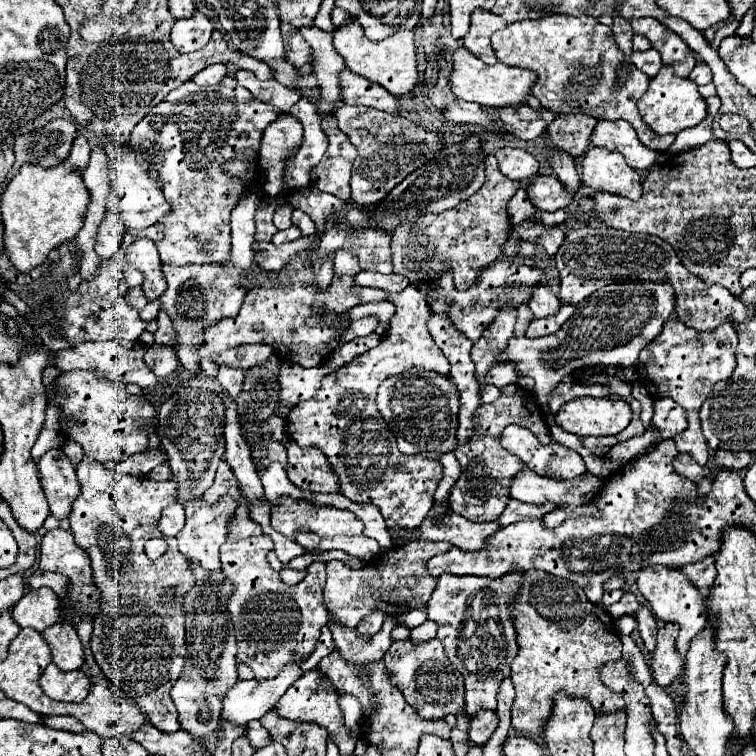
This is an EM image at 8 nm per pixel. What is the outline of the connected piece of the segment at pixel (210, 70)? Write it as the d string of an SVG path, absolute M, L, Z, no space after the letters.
M215 63L215 65L209 65L205 67L201 73L197 73L191 81L197 83L197 85L217 85L223 77L225 77L227 69L223 63Z

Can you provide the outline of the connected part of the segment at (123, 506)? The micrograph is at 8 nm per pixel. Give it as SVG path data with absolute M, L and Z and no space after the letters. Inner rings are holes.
M83 457L75 465L75 471L81 493L69 513L71 533L77 545L91 557L97 587L109 577L107 597L103 599L101 613L93 621L91 651L111 683L117 685L157 729L173 733L181 729L181 725L169 689L177 683L185 663L183 599L193 589L195 577L187 569L187 559L177 549L169 549L159 559L151 561L143 553L143 545L151 537L151 531L157 529L161 511L175 503L177 483L173 479L153 481L149 477L121 475L89 457ZM169 585L177 589L177 603L173 607L161 607L157 597L161 589Z

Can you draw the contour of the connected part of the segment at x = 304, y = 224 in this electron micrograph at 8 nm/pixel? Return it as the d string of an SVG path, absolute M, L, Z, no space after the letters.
M295 209L295 211L293 211L293 225L295 225L295 227L299 227L299 229L303 231L303 235L313 235L313 233L315 233L313 219L311 219L307 213L299 211L299 209Z

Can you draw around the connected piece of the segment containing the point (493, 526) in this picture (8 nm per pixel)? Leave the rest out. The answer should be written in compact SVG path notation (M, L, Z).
M433 505L433 509L427 513L425 521L417 527L421 531L423 541L447 541L459 549L473 551L483 547L485 539L493 535L501 525L495 523L473 523L457 513L453 513L449 507Z

